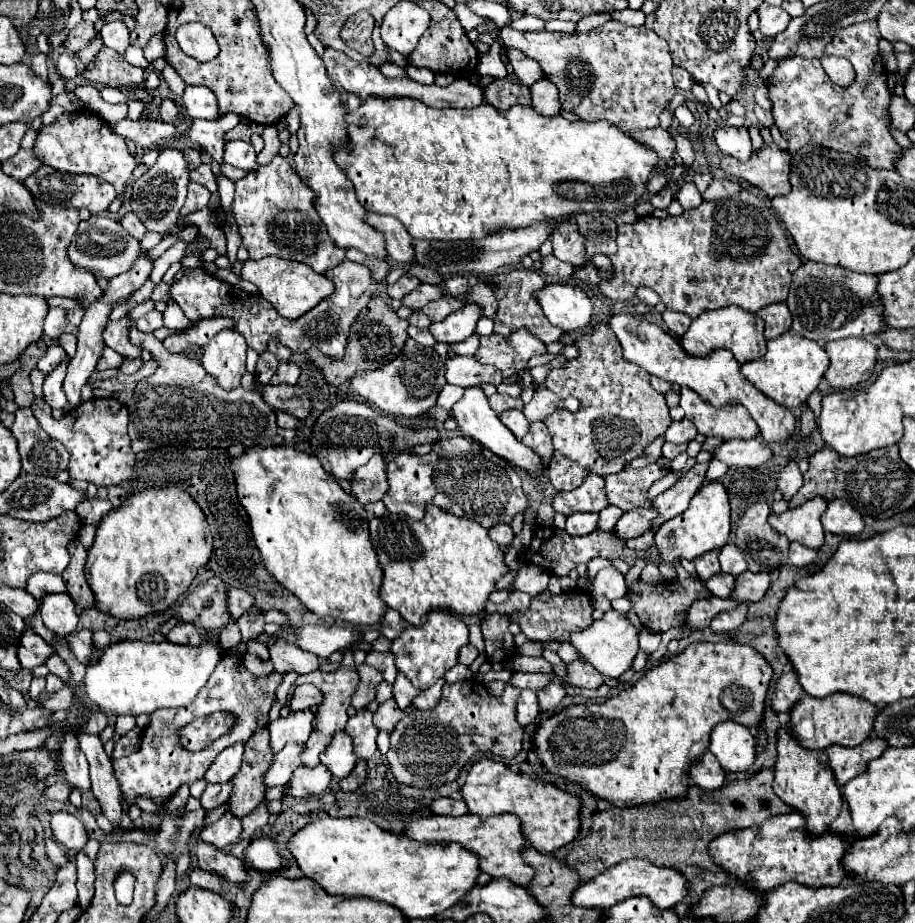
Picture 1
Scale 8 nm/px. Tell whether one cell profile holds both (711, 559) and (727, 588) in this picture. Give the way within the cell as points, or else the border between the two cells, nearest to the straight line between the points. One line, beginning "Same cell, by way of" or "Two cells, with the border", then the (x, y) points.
Two cells, with the border (703, 581), (709, 580), (710, 578), (712, 578), (712, 576), (719, 574), (721, 571)

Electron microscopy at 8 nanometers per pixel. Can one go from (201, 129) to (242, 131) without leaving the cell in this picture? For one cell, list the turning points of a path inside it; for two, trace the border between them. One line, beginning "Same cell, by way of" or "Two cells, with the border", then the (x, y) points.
Two cells, with the border (225, 143), (223, 139), (224, 134), (228, 132), (229, 129), (235, 128), (239, 123), (241, 123)

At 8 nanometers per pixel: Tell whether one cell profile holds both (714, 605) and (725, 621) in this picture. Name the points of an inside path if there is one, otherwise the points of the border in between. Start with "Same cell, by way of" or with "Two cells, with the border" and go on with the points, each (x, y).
Two cells, with the border (709, 627), (711, 621), (718, 614), (720, 614), (720, 612), (735, 610), (741, 603)

